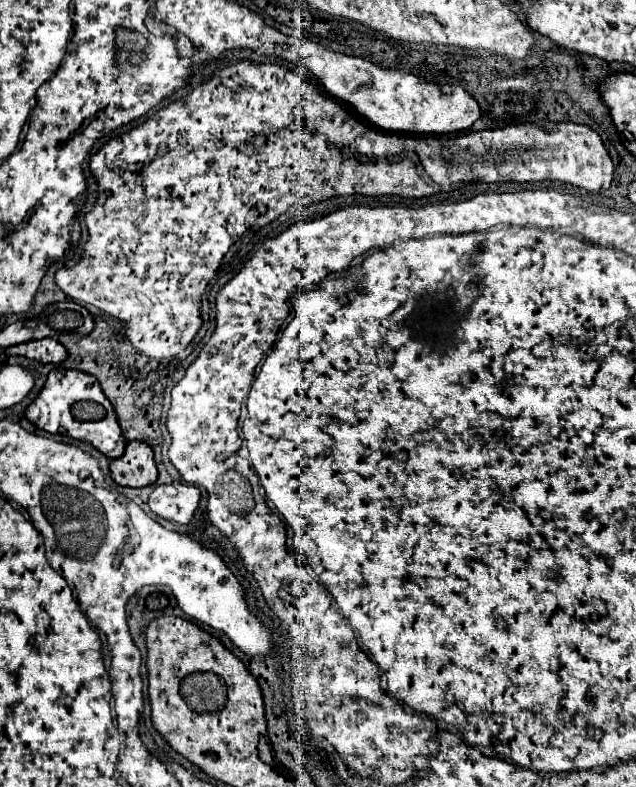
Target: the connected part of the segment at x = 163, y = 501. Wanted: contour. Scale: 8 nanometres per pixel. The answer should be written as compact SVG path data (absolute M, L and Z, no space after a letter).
M173 481L169 485L157 485L155 491L149 495L149 509L175 523L189 523L197 505L199 505L199 489L193 485L181 485L179 481Z

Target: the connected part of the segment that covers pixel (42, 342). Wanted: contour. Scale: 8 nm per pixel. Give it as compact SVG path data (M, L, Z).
M55 337L19 343L19 345L7 347L5 353L7 355L23 355L23 357L29 357L29 359L35 359L41 363L61 363L67 357L65 347Z

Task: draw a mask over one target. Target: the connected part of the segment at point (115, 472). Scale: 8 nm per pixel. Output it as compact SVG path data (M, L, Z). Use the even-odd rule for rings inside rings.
M127 441L125 453L109 463L111 479L121 487L145 487L157 481L153 451L143 441Z

